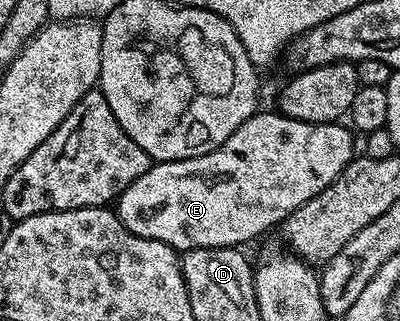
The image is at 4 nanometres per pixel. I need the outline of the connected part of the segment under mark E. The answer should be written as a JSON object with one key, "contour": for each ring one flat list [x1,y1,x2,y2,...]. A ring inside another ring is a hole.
{"contour":[[256,111,254,116,250,116,239,129,232,134,229,139,217,146,217,150,213,150,209,154,201,154,197,158,185,158,184,160,164,160,162,162,152,163,151,169,145,174,141,174,141,178,137,178,137,182,133,182,129,187,121,193,117,201,117,211,119,221,128,228,133,234,137,234,141,238,153,238,157,242,165,242,176,250,186,250,189,248,234,248,236,246,244,246,250,240,258,238,262,232,267,232,271,227,282,225,289,214,293,214,293,210,297,210,301,206,305,206,305,202,309,202,309,198,317,198,317,194,321,194,321,190,325,190,335,179,345,170,347,163,355,159,357,155,357,140,353,135,350,127,344,126,342,123,333,124,310,124,309,122,301,122,294,120,288,116,280,114,278,111,263,112]]}

